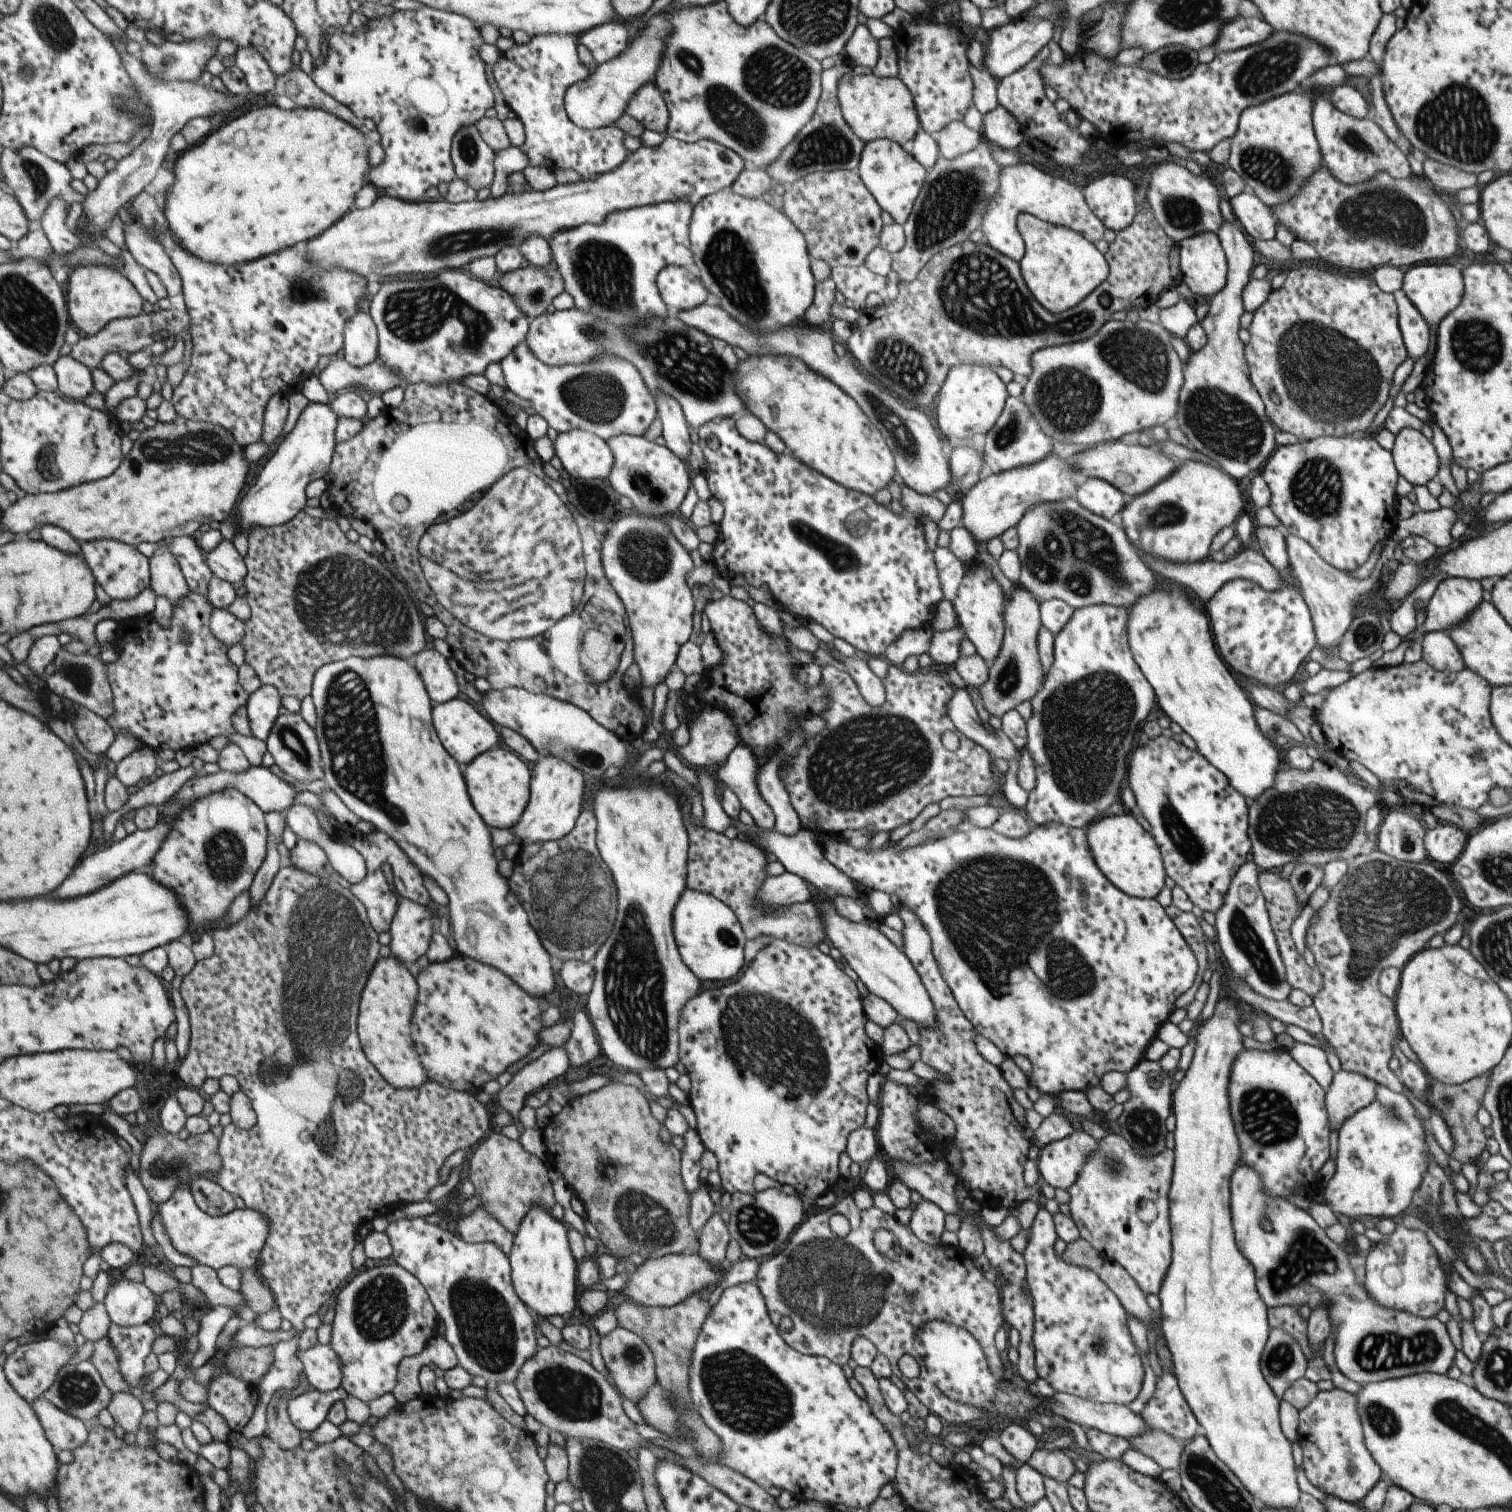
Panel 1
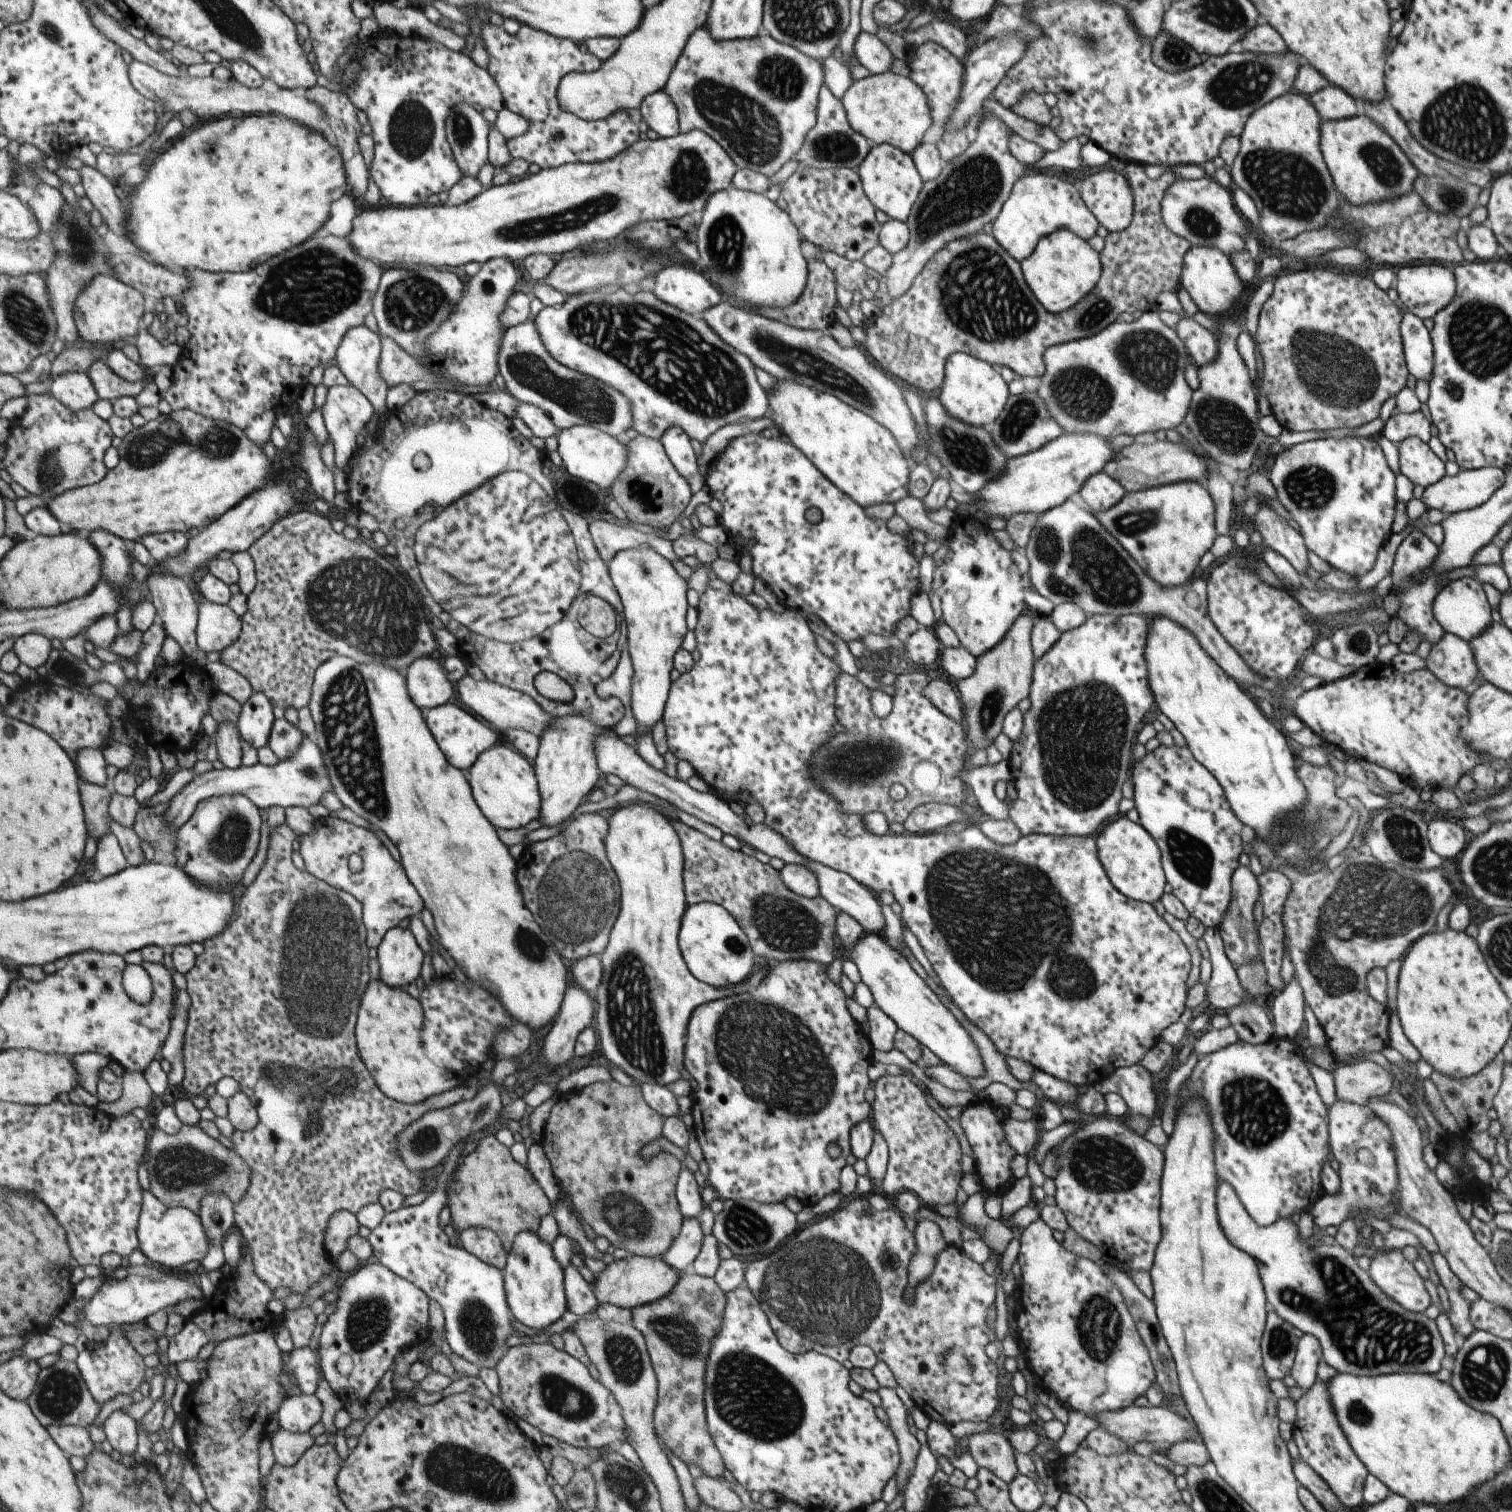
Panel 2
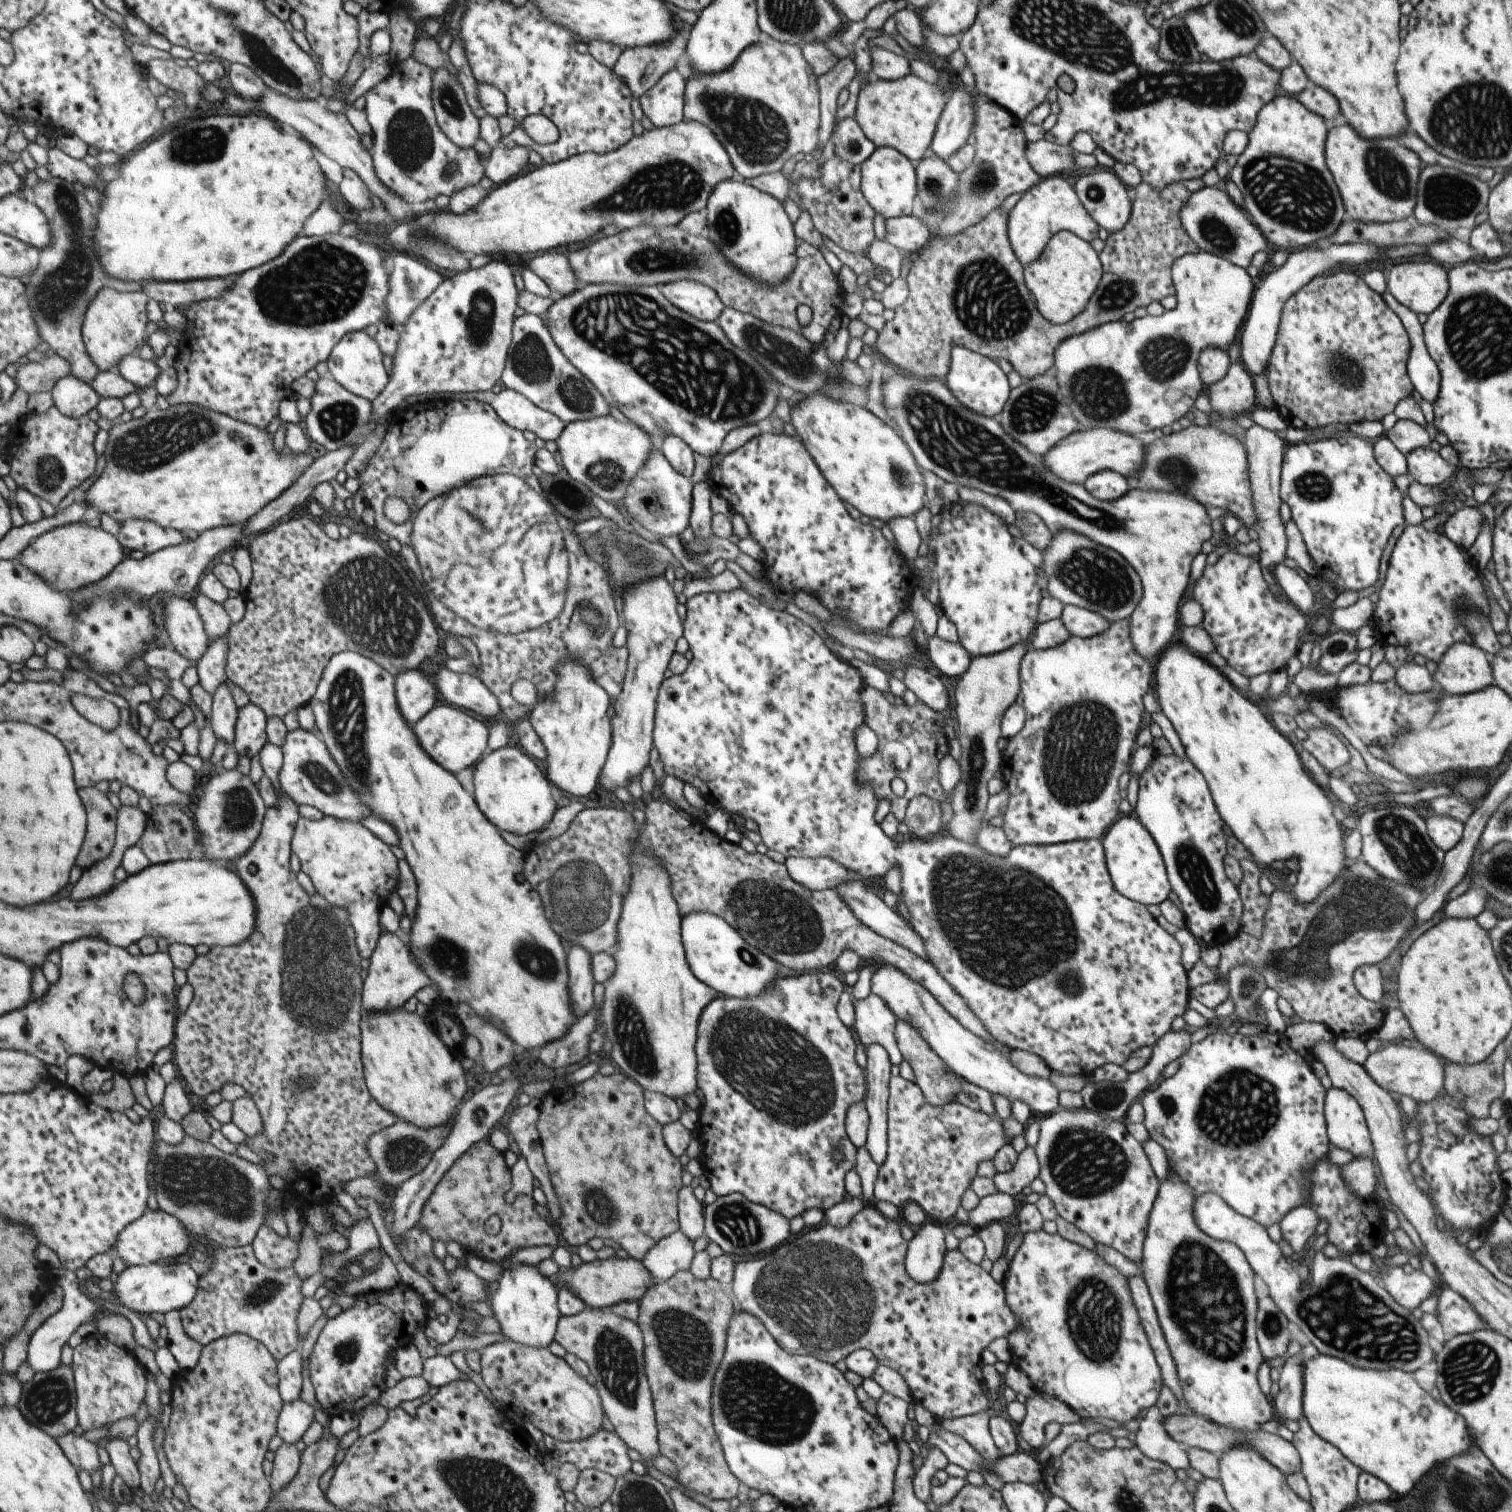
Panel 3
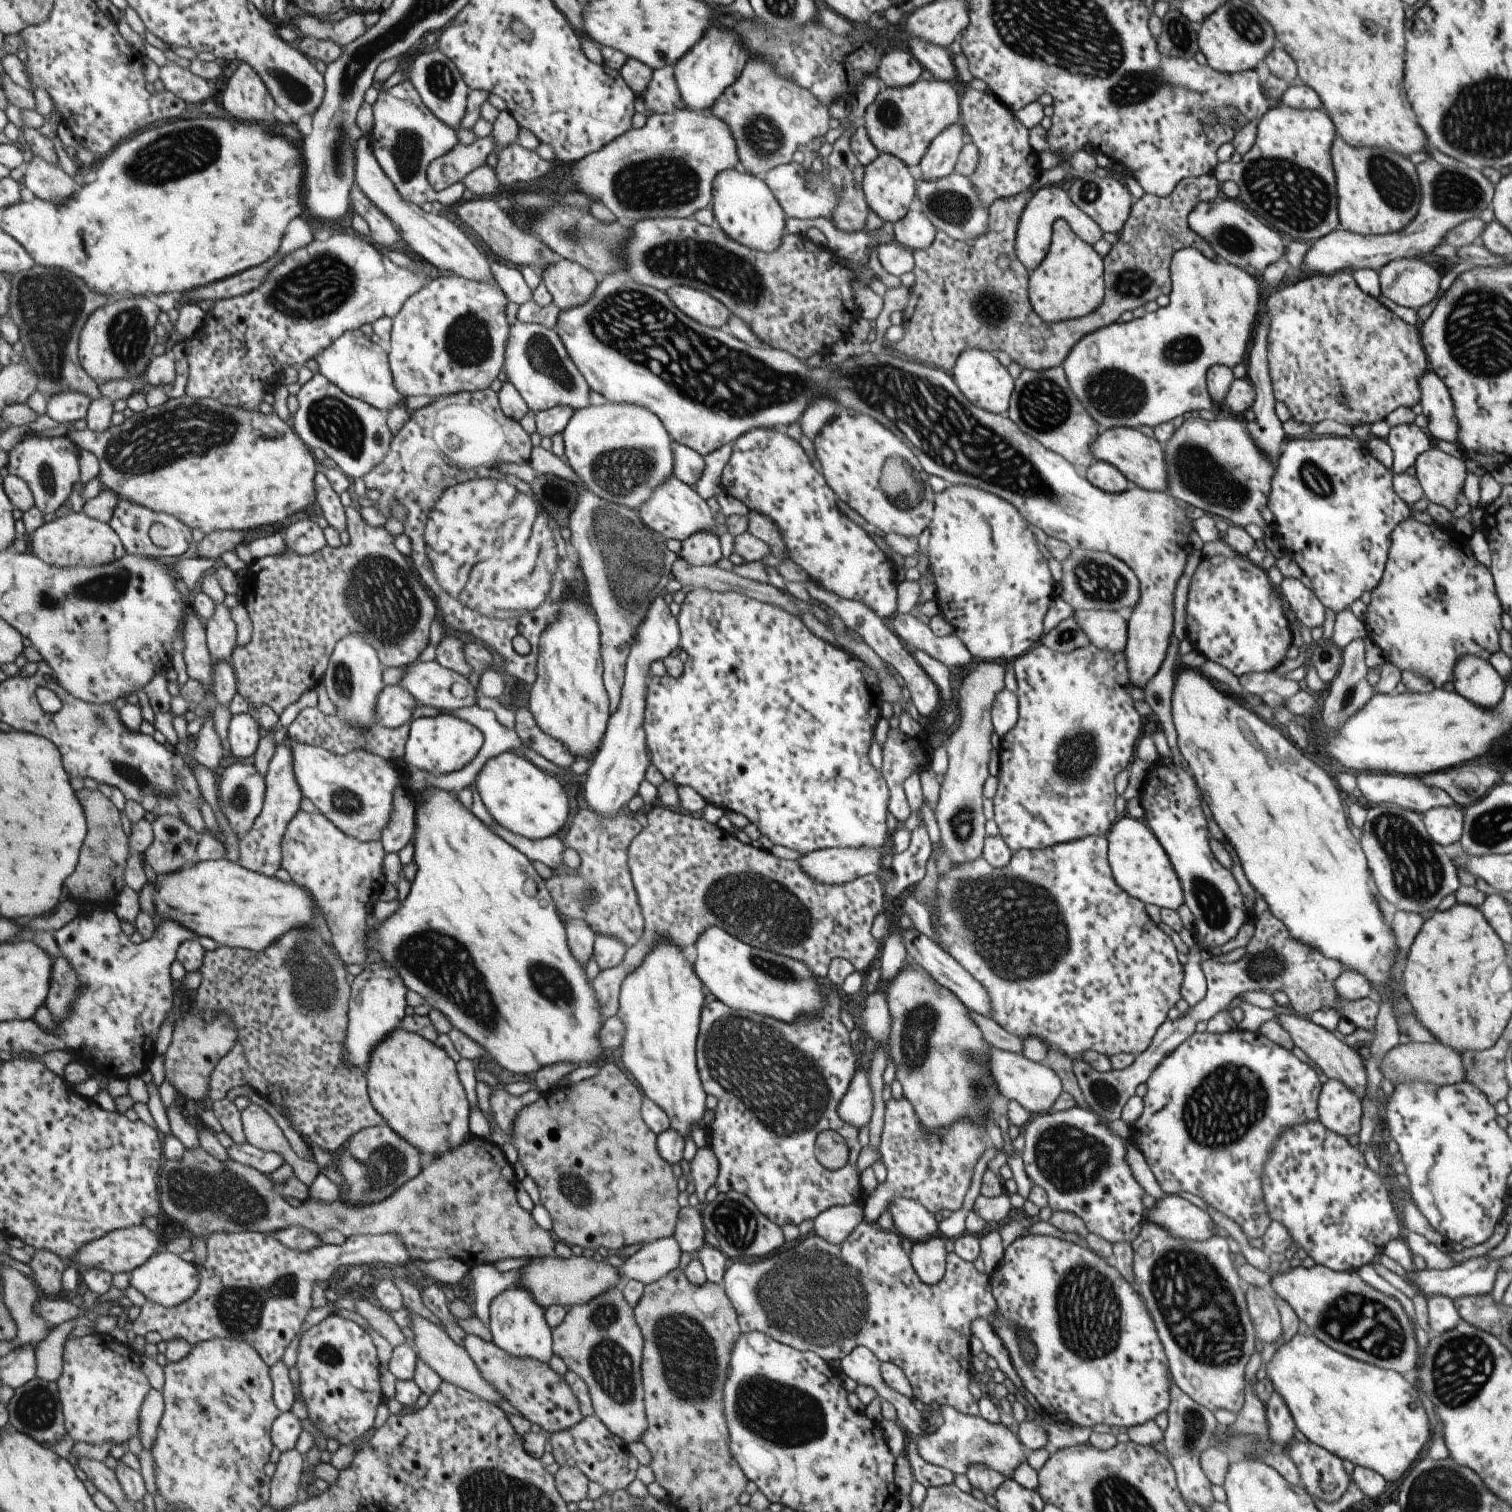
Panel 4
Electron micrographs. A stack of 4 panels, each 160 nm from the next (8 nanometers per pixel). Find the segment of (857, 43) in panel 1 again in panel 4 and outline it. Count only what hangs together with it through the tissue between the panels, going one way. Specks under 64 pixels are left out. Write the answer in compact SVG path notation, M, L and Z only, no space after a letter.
M891 48L880 56L874 71L886 87L899 88L913 84L919 79L922 69L911 53Z

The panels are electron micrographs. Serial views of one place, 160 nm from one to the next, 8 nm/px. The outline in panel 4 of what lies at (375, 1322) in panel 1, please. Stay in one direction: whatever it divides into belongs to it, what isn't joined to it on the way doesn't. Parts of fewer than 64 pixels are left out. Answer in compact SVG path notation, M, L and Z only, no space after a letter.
M329 1315L304 1333L299 1343L295 1365L299 1370L300 1396L307 1406L307 1417L322 1430L325 1439L333 1437L339 1444L351 1444L359 1436L368 1438L371 1435L377 1418L377 1406L384 1401L384 1396L381 1390L381 1367L377 1346L363 1326L341 1316Z

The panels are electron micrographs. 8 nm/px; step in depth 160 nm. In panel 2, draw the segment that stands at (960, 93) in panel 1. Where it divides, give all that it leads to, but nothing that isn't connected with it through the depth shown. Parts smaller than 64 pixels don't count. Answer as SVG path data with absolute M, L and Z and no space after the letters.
M929 41L921 46L909 47L904 62L909 68L908 78L913 80L927 96L927 104L931 110L931 125L941 128L949 120L953 106L957 104L964 67L943 46Z

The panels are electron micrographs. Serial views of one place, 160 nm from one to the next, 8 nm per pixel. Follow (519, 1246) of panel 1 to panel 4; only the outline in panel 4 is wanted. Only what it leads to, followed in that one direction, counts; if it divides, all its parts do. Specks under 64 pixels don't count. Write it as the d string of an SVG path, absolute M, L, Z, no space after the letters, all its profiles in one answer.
M523 1285L504 1290L489 1306L489 1328L493 1342L513 1356L539 1359L549 1364L551 1354L551 1329L546 1323L545 1309L535 1295Z

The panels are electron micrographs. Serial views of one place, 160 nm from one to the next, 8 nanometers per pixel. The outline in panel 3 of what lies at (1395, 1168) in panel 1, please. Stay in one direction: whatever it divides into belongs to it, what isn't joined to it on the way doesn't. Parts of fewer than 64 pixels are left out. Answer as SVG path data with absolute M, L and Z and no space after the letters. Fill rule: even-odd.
M1330 1087L1324 1094L1323 1112L1331 1146L1347 1150L1353 1158L1373 1158L1373 1145L1361 1107L1352 1096ZM1307 1205L1291 1209L1280 1220L1281 1239L1285 1239L1291 1246L1294 1254L1307 1245L1307 1240L1315 1230L1319 1229L1318 1216Z

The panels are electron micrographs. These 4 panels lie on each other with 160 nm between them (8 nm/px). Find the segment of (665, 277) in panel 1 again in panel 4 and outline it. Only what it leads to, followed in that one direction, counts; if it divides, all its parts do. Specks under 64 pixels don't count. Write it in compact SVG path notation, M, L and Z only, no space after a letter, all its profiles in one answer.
M675 285L667 290L669 300L689 318L703 326L719 328L725 324L732 312L716 298L706 292L695 290L685 285Z

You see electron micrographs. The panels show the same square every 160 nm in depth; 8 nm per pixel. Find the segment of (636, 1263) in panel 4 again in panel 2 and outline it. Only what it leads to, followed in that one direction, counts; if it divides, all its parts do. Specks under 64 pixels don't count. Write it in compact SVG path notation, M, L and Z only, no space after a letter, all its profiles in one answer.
M684 1218L679 1234L659 1258L681 1276L690 1270L695 1256L699 1253L702 1238L698 1218Z

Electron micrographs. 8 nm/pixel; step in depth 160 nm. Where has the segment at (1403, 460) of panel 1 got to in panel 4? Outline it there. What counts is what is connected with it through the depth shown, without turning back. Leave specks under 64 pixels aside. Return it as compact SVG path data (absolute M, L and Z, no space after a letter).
M1435 446L1417 455L1413 464L1414 477L1429 503L1454 510L1466 475L1463 462Z

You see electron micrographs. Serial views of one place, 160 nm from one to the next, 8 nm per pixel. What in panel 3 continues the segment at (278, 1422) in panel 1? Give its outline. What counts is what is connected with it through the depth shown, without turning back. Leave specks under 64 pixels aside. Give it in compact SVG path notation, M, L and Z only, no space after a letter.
M285 1442L275 1451L272 1469L272 1487L275 1492L289 1486L298 1475L301 1453L295 1444Z

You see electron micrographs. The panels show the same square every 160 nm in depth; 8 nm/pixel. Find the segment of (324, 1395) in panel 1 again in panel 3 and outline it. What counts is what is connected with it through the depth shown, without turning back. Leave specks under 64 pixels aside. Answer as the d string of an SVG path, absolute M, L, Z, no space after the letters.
M301 1399L285 1404L278 1418L278 1434L283 1442L295 1444L305 1436L315 1420L315 1409Z

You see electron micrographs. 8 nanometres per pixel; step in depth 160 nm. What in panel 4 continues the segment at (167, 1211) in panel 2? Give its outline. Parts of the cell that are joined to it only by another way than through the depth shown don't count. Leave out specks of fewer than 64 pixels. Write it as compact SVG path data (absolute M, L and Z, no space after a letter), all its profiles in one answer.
M140 1224L131 1228L117 1229L103 1238L85 1245L77 1254L78 1258L69 1265L83 1272L90 1268L100 1268L113 1274L117 1272L133 1272L138 1266L145 1264L161 1246L161 1236L157 1230Z

